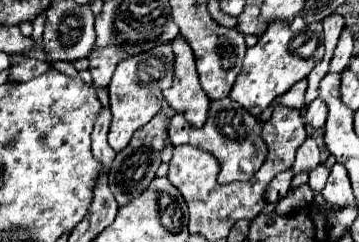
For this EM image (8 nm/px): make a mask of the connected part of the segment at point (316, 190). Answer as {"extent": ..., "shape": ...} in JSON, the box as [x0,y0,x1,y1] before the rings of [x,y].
{"extent":[308,164,329,207],"shape":[[[320,164],[316,169],[310,172],[308,184],[313,191],[313,201],[318,205],[323,207],[326,205],[321,194],[322,189],[324,188],[327,178],[329,176],[329,169]]]}

